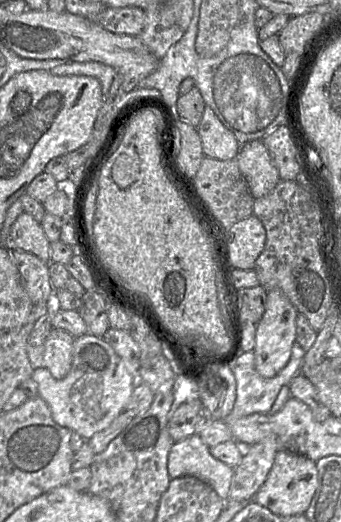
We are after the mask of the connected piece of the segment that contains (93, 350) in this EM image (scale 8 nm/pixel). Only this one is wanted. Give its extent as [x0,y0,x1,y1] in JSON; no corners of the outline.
[31,333,137,442]

